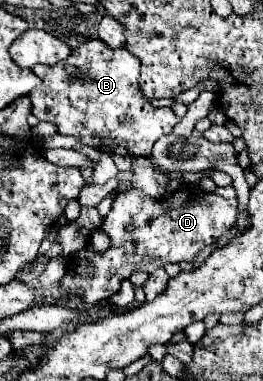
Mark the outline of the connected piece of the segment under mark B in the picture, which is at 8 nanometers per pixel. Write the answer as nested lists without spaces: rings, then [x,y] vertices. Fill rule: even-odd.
[[[100,38],[88,40],[82,46],[74,48],[70,58],[54,66],[34,66],[34,74],[42,80],[32,92],[32,114],[38,120],[54,122],[60,134],[76,136],[84,144],[112,154],[130,154],[130,156],[150,156],[154,142],[162,134],[170,134],[172,128],[180,122],[174,110],[154,108],[150,102],[142,100],[138,90],[140,62],[126,48],[110,50]],[[64,64],[72,64],[78,70],[86,72],[68,76]]]

